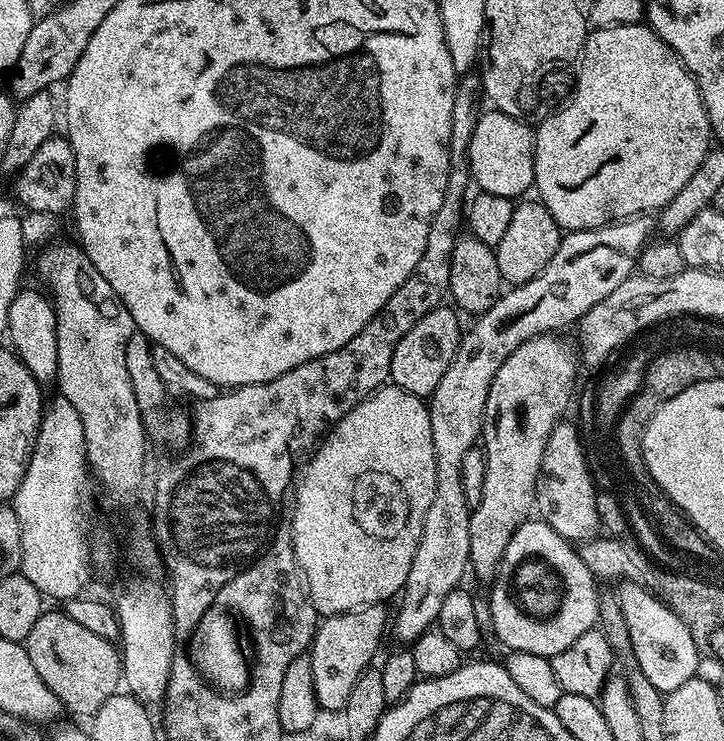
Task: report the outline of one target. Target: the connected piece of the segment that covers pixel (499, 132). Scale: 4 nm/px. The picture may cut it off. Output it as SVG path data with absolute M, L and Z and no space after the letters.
M485 111L476 119L468 147L468 167L475 187L499 196L523 197L527 193L524 191L533 187L535 149L533 129L525 121L515 120L505 112Z

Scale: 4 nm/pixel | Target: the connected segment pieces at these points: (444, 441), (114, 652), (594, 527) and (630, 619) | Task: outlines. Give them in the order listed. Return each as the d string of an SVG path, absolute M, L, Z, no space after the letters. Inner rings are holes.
M645 214L643 216L632 216L629 220L621 220L614 224L607 224L601 228L591 228L590 230L582 230L581 232L568 232L561 235L560 245L558 250L554 250L554 258L550 258L550 262L546 262L546 270L542 270L542 274L538 274L534 278L530 278L530 282L525 284L517 284L509 287L499 298L494 302L494 306L490 306L490 310L486 310L481 316L475 317L471 321L472 325L467 325L466 331L461 335L460 345L454 354L454 362L450 362L450 366L446 366L446 374L442 374L442 382L438 382L438 386L432 392L430 399L427 401L428 413L430 414L430 434L434 434L434 466L436 473L434 474L434 499L430 501L430 510L426 510L426 522L422 526L422 538L418 542L418 550L414 550L414 562L410 562L410 574L404 583L404 591L399 597L400 609L394 612L394 619L390 624L391 635L396 635L398 639L411 642L417 640L423 632L427 632L429 628L436 624L438 618L438 610L442 610L442 602L448 595L461 587L462 581L460 580L469 571L470 565L468 559L470 558L470 518L472 517L471 511L466 502L466 494L462 490L462 482L460 481L460 471L462 470L462 458L466 458L466 454L470 454L470 450L477 447L478 441L481 439L484 431L484 411L486 410L486 394L490 394L490 382L494 382L494 374L498 374L498 366L502 366L502 362L506 362L506 358L510 358L510 354L514 354L514 350L518 350L518 346L522 346L522 342L526 342L535 336L546 336L549 334L559 333L560 328L564 328L567 324L575 325L580 319L583 318L594 306L598 306L598 302L602 302L602 298L606 298L617 290L622 282L626 282L637 271L640 263L640 254L644 251L646 245L649 243L652 228L657 227L658 220L655 215Z
M45 610L40 613L38 622L34 622L34 627L30 629L30 634L22 642L25 650L30 654L30 662L34 670L38 670L38 678L50 686L50 690L62 705L63 711L73 712L76 716L91 718L98 710L102 710L102 702L106 698L116 695L122 688L122 661L117 645L106 638L98 638L98 634L85 630L79 622L74 622L62 610Z
M557 422L542 454L536 483L535 511L562 539L569 542L591 540L601 530L600 508L596 505L598 487L589 471L588 458L577 425Z
M629 580L619 581L614 595L620 604L622 617L629 631L631 658L636 659L635 667L646 676L647 681L663 694L678 690L682 682L693 679L698 670L698 662L702 649L690 634L686 622L678 618L672 607L664 603L655 591L643 584L635 584ZM652 591L652 592L648 592Z

